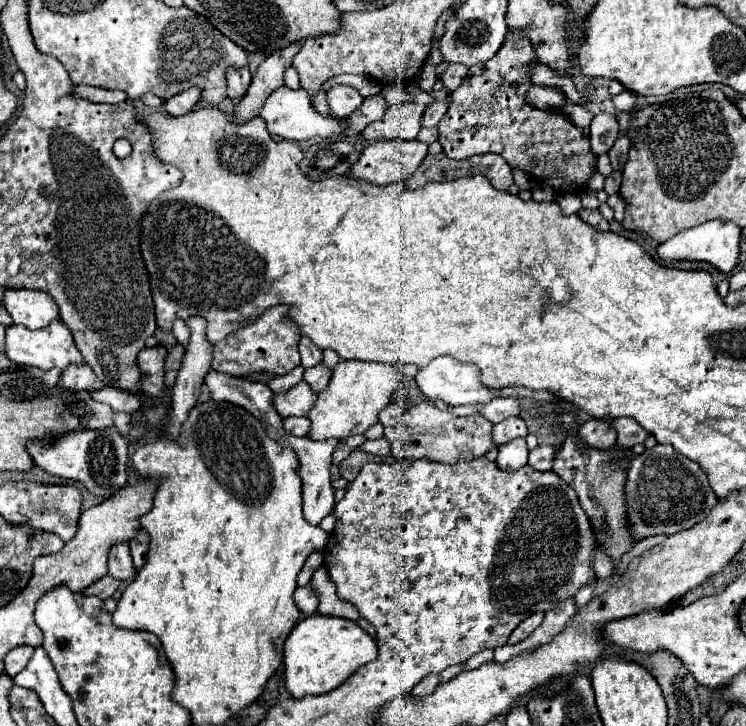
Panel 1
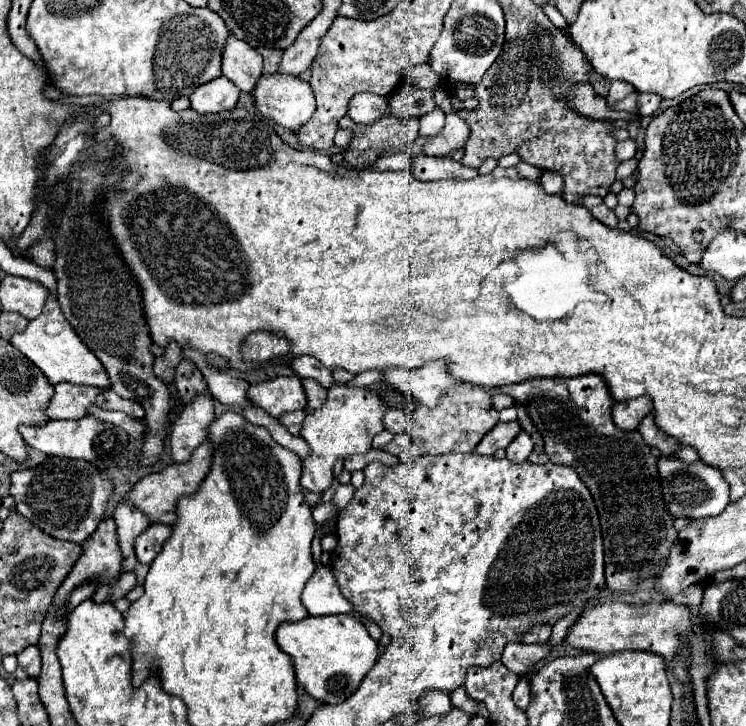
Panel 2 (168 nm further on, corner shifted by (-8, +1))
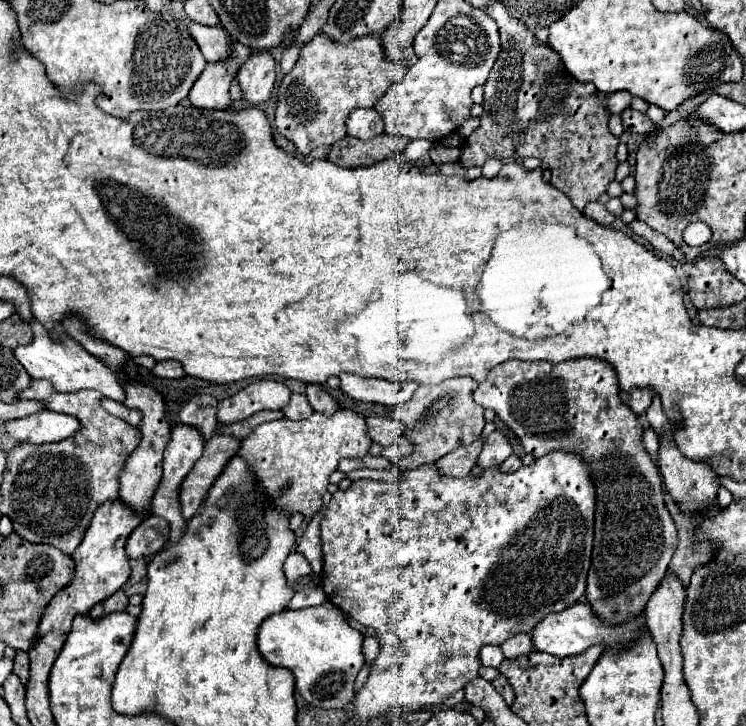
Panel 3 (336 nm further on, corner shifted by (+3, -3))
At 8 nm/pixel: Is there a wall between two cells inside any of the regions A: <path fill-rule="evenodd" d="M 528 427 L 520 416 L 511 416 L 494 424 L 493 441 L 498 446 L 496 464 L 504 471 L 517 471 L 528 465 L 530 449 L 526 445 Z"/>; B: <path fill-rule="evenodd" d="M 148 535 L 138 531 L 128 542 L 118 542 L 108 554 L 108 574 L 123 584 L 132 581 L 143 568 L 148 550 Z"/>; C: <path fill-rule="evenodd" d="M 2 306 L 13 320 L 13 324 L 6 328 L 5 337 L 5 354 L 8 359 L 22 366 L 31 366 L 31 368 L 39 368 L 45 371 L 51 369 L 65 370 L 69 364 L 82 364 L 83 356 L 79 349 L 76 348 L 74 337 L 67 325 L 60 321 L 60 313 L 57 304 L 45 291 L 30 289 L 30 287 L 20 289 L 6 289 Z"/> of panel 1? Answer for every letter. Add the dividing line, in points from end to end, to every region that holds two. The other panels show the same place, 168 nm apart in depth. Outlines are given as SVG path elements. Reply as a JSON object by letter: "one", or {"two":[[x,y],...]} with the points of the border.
{"A":{"two":[[525,438],[516,437],[498,446]]},"B":{"two":[[128,542],[132,566],[137,572]]},"C":{"two":[[59,320],[52,320],[45,326],[36,329],[29,329],[16,323],[13,324]]}}

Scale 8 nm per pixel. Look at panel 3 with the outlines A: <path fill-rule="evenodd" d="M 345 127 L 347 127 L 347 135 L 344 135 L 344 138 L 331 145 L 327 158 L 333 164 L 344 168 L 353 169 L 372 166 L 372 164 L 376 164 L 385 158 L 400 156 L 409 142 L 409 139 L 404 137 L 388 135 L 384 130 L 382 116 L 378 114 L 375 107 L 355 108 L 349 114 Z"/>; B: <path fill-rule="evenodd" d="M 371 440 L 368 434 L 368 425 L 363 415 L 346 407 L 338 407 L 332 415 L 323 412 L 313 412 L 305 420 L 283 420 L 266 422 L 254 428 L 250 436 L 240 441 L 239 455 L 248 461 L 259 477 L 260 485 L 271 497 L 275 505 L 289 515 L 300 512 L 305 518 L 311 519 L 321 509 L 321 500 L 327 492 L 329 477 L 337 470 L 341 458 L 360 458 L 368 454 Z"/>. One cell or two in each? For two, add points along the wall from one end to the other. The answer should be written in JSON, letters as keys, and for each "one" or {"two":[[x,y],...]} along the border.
{"A":{"two":[[385,131],[368,139],[347,135]]},"B":"one"}

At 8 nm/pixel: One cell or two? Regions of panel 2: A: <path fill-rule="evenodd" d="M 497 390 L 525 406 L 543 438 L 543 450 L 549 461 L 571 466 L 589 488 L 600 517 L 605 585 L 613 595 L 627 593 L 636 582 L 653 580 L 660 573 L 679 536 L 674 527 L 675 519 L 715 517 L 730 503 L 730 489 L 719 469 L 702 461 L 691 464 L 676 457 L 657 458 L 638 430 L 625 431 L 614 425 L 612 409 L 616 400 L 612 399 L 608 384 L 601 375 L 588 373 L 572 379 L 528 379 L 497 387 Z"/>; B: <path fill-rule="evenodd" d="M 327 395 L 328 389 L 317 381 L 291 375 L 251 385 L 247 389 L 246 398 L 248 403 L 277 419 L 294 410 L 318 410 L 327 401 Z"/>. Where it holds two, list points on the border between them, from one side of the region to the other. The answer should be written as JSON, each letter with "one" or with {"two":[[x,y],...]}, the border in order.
{"A":{"two":[[660,458],[657,461],[657,469],[661,496],[667,510],[676,518]]},"B":{"two":[[302,379],[301,385],[306,398],[304,409]]}}

